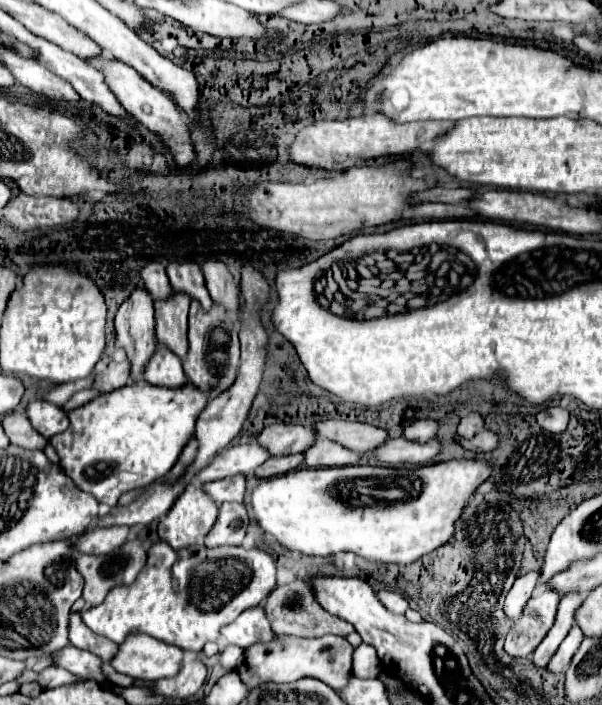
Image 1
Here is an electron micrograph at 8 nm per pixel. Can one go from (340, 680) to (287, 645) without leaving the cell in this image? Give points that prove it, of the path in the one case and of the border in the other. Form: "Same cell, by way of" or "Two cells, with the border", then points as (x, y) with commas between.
Same cell, by way of (313, 668)

